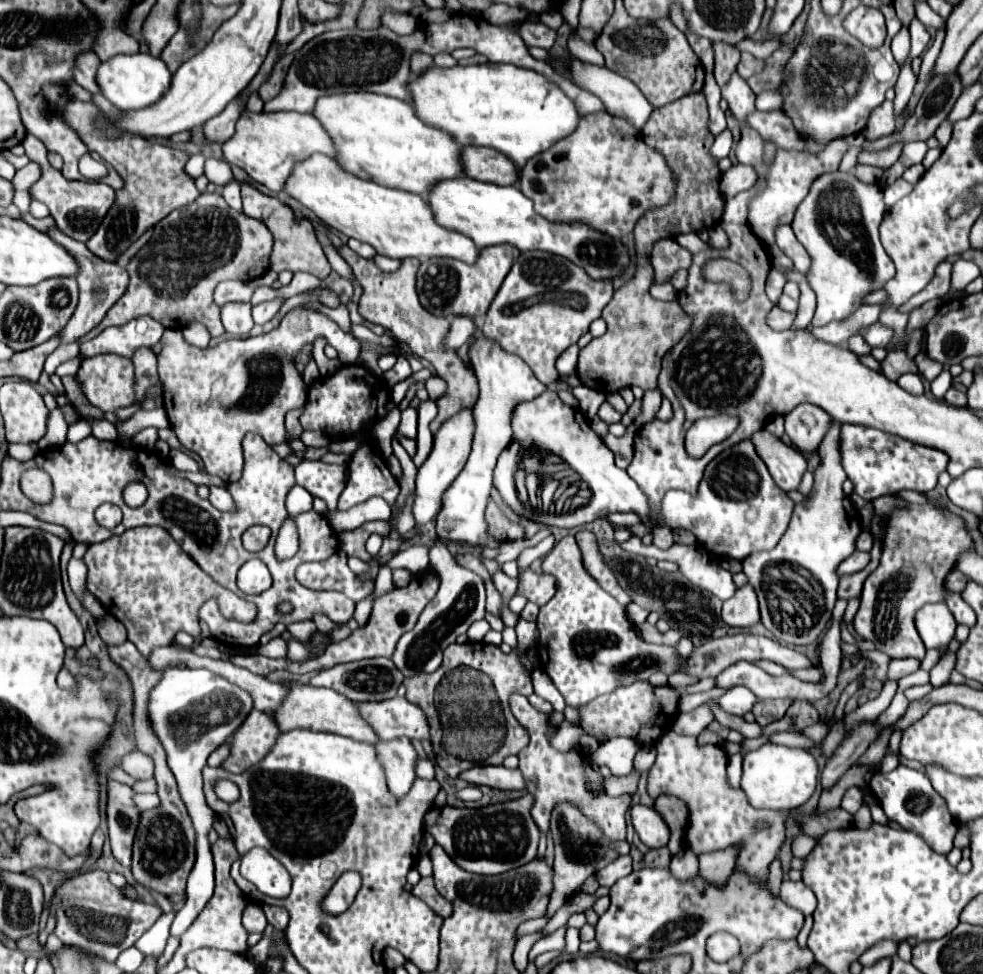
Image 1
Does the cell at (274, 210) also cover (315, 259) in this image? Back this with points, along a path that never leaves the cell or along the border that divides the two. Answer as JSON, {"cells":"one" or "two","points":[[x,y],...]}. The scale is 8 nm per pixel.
{"cells":"one","points":[[289,235]]}

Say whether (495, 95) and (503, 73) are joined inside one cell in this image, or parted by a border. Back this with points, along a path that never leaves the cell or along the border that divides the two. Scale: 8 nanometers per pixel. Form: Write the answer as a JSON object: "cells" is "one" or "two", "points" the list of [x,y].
{"cells":"one","points":[[497,95]]}

